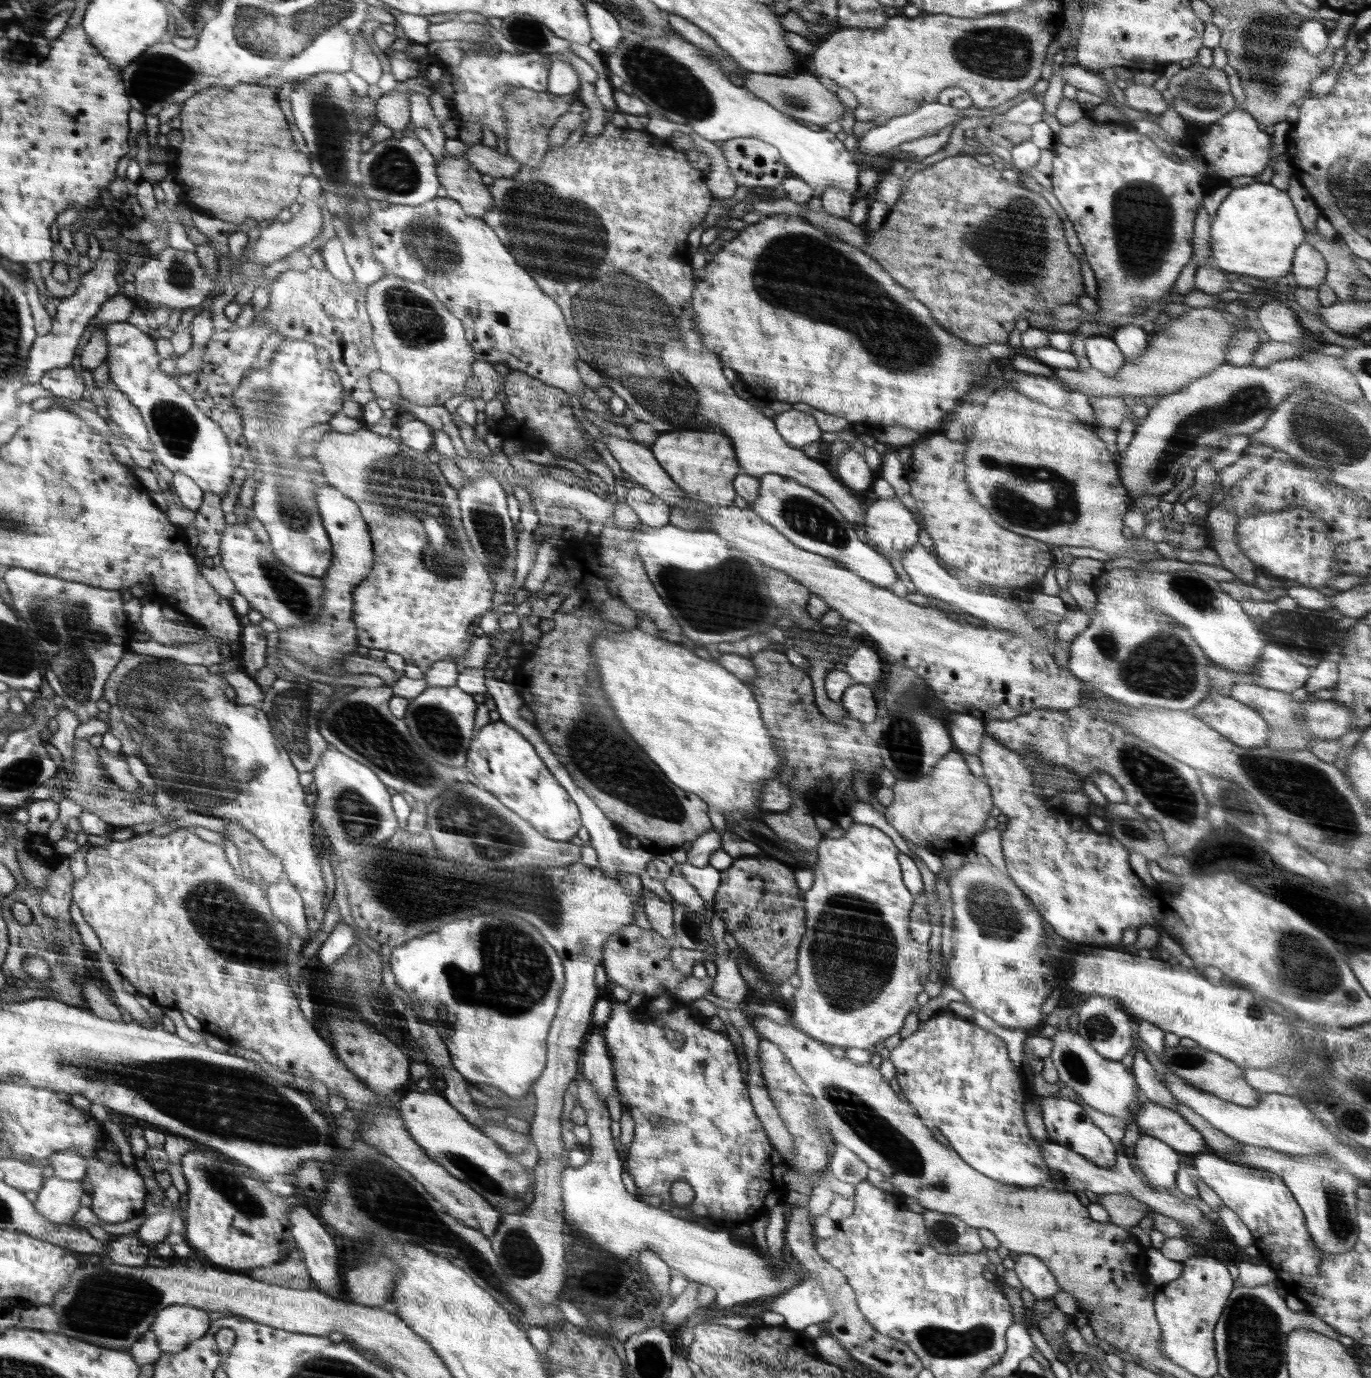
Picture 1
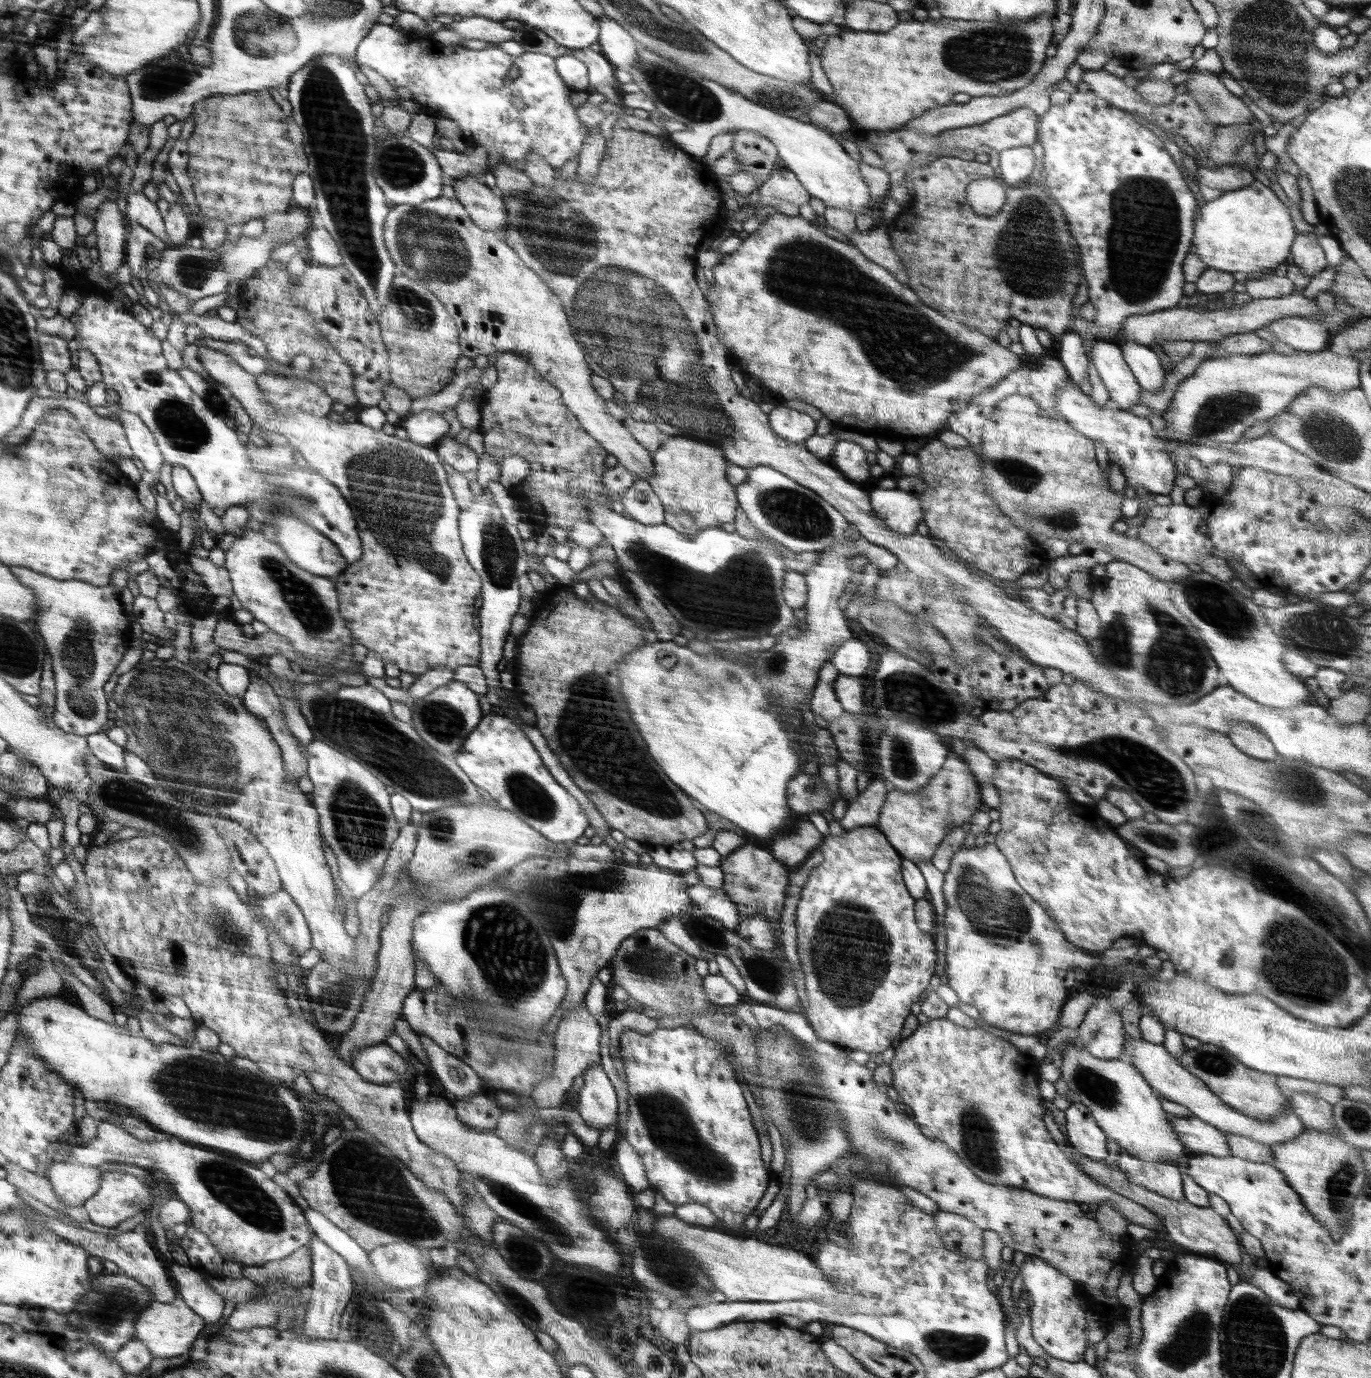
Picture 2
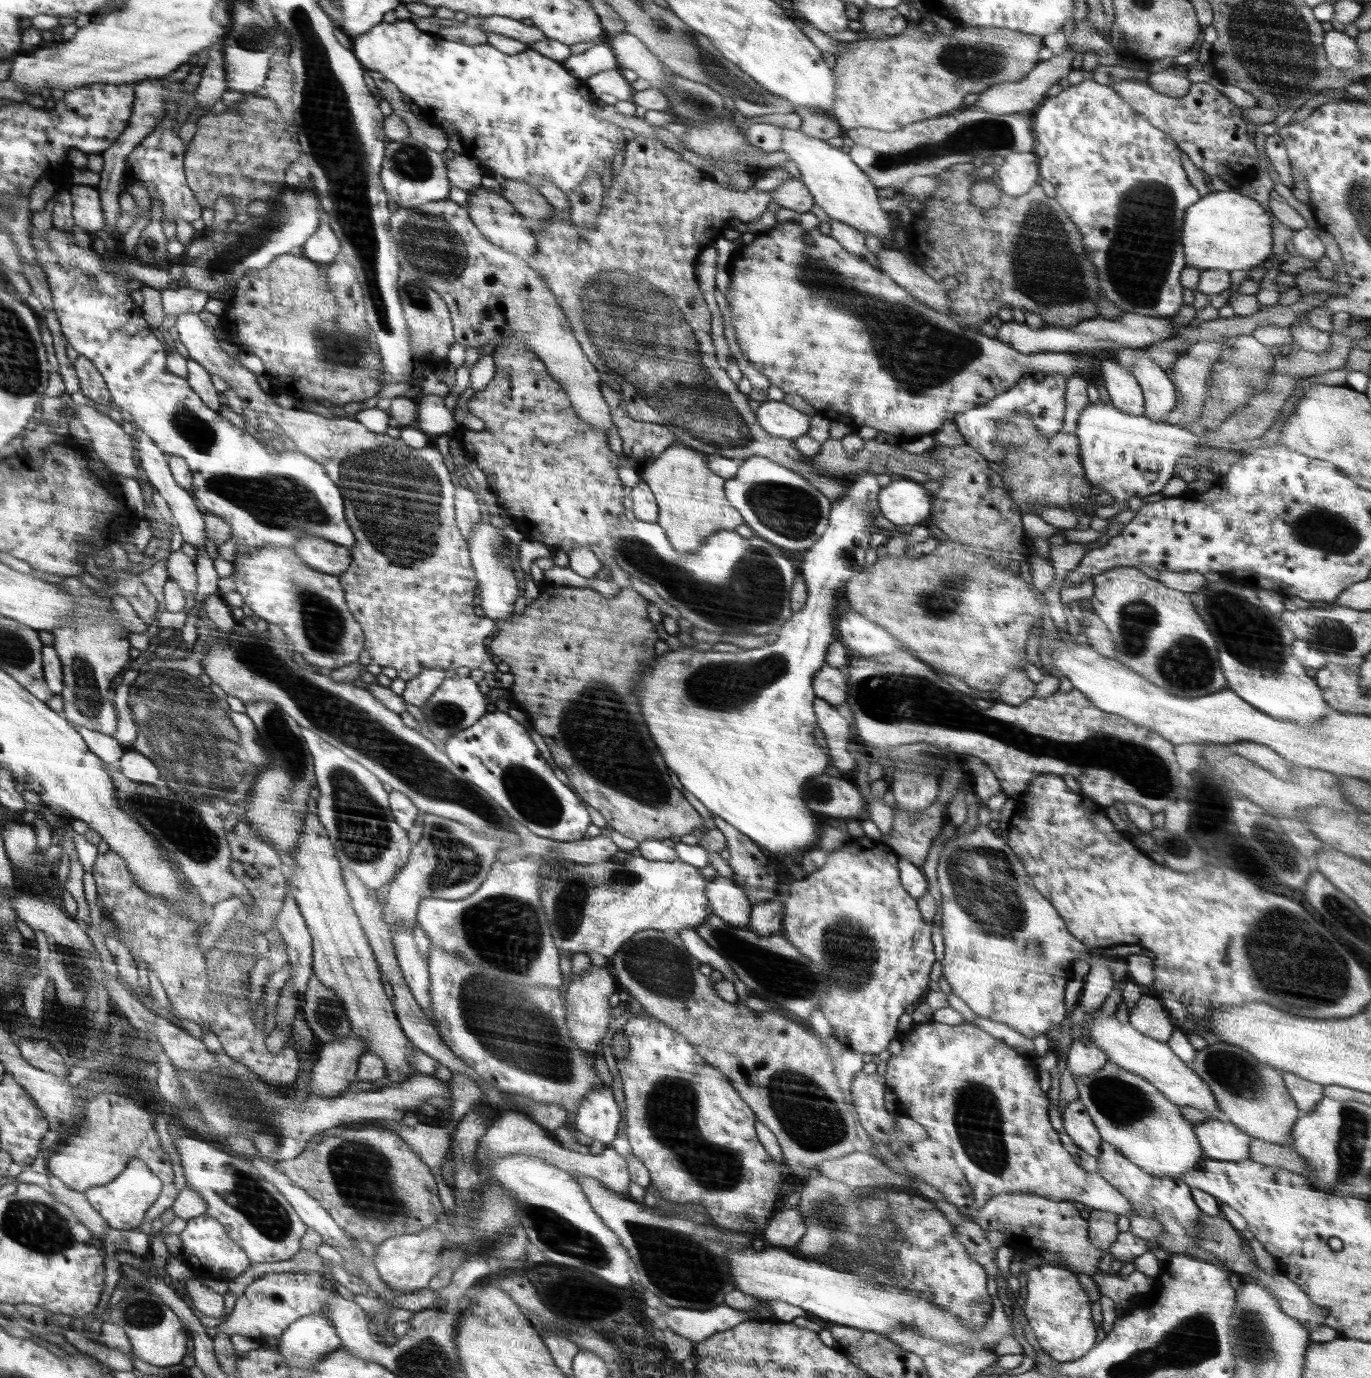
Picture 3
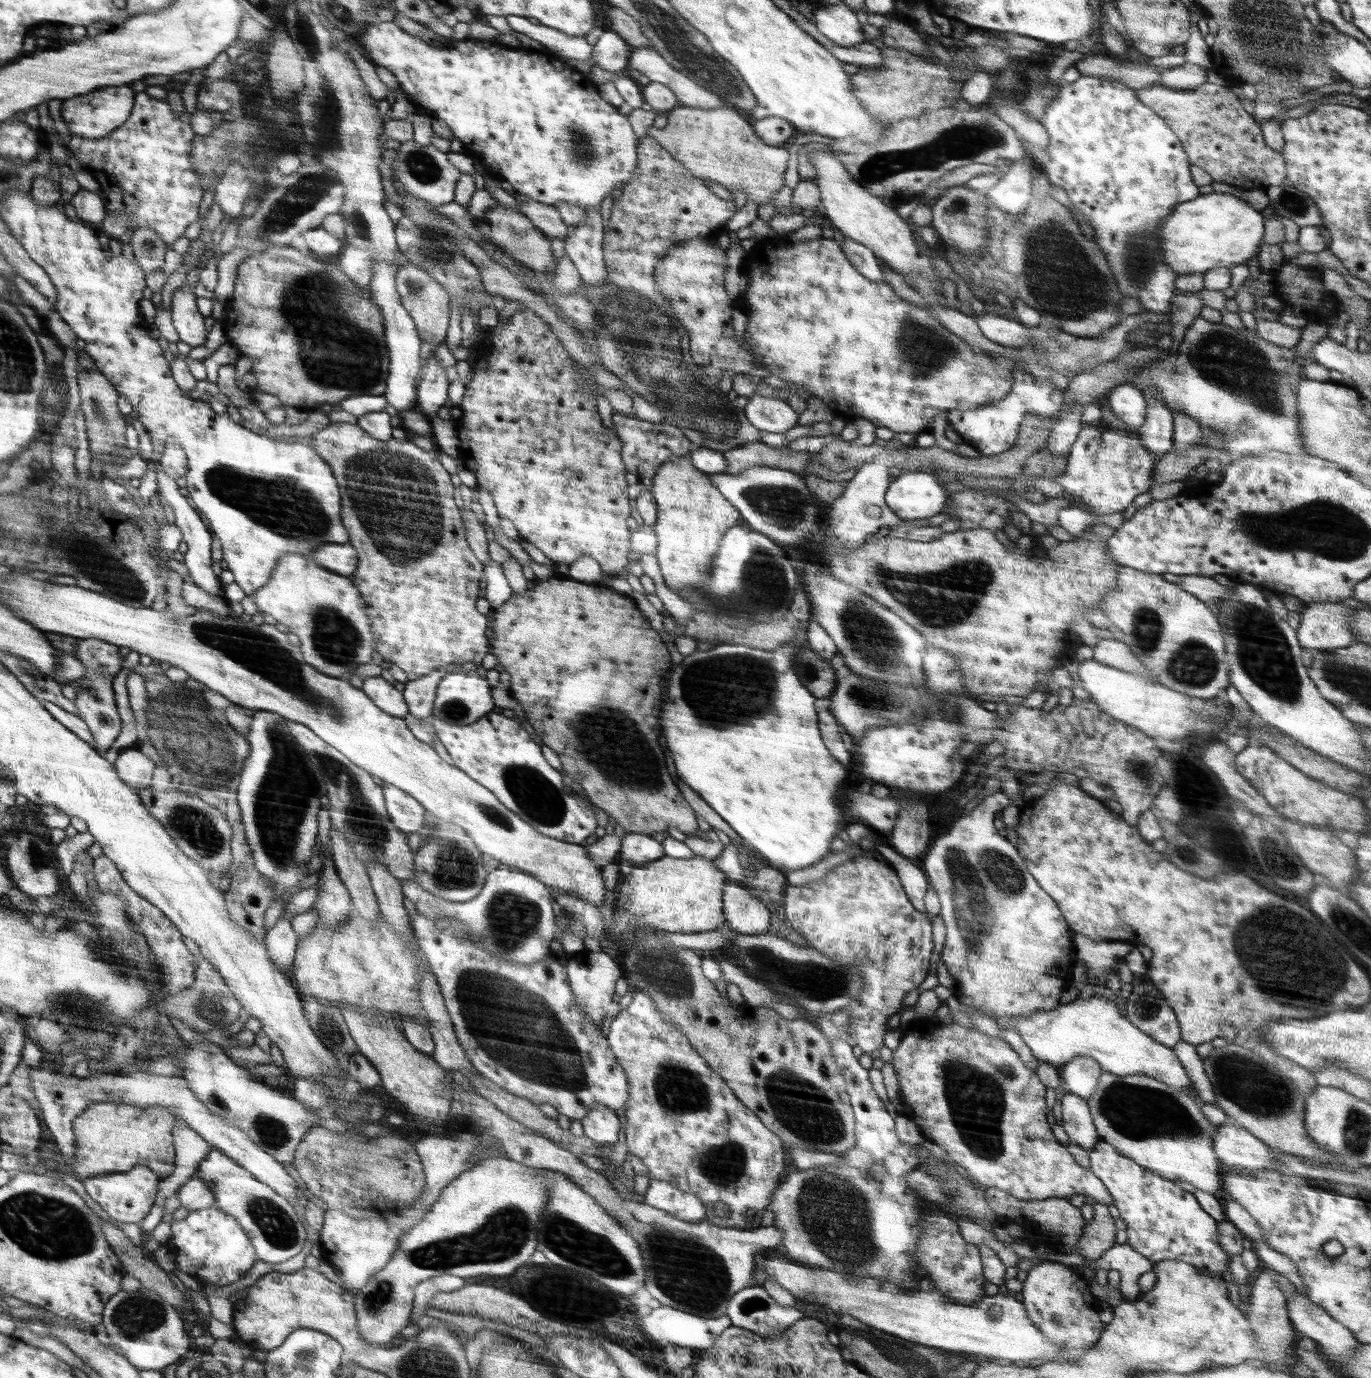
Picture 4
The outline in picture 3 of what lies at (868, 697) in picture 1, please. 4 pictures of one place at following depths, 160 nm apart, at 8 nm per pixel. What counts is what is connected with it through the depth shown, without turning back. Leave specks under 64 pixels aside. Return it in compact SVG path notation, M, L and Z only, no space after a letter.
M825 664L813 678L813 691L817 698L821 698L833 705L847 704L846 674L839 668L832 668Z

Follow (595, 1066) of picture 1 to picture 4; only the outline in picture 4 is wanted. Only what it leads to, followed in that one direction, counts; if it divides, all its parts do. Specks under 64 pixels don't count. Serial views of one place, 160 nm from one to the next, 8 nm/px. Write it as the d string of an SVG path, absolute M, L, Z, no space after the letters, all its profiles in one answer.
M603 1104L592 1106L589 1115L580 1119L584 1135L600 1145L614 1144L620 1132L620 1120L611 1108Z

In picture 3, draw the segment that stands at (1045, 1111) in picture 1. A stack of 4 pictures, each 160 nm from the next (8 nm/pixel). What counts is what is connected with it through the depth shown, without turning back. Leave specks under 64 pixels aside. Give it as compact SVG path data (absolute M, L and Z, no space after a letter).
M1079 1098L1069 1102L1062 1114L1062 1120L1066 1134L1076 1146L1095 1157L1102 1152L1102 1137L1099 1136L1092 1117L1086 1112L1084 1103Z

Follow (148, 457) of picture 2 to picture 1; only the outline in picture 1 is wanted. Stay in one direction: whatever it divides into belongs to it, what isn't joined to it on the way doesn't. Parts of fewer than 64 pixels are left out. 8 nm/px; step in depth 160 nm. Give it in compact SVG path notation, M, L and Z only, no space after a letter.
M110 380L106 384L102 384L99 389L104 391L108 414L110 414L109 421L114 422L130 440L147 451L154 452L152 441L150 441L150 433L148 433L148 428L140 411Z

